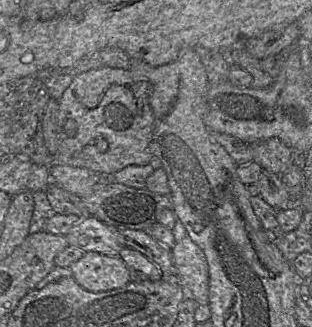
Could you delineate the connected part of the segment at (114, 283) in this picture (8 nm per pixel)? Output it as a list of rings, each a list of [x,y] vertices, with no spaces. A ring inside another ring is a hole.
[[[87,252],[70,268],[77,283],[94,293],[118,289],[131,281],[129,268],[120,256]]]

